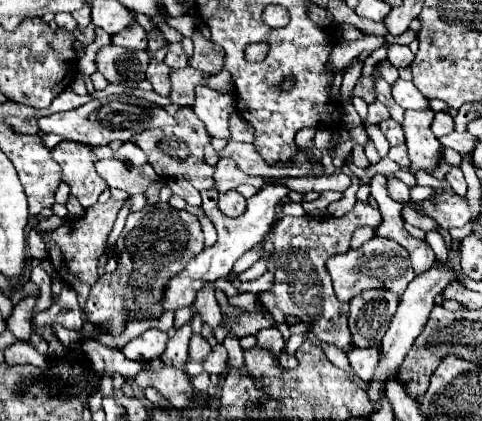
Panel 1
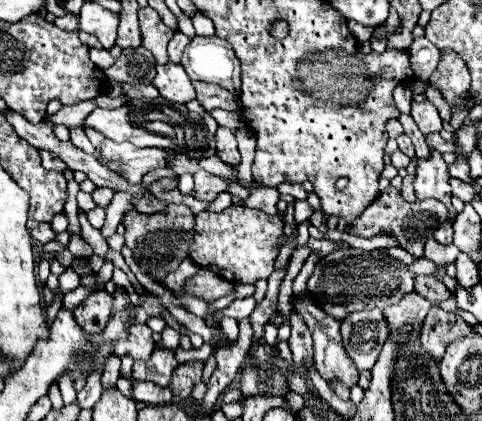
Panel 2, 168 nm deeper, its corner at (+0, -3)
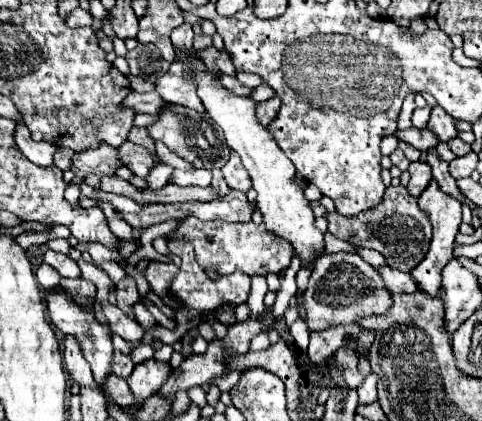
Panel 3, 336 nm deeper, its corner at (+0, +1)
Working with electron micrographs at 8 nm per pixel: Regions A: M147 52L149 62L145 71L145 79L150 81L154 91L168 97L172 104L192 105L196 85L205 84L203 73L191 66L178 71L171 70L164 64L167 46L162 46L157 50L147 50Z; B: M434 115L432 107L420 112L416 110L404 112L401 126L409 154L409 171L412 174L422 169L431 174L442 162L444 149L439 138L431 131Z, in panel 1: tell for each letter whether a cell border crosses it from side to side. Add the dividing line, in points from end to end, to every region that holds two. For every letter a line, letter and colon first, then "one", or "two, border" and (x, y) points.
A: two, border (171, 70), (168, 74), (170, 86), (168, 96)
B: one

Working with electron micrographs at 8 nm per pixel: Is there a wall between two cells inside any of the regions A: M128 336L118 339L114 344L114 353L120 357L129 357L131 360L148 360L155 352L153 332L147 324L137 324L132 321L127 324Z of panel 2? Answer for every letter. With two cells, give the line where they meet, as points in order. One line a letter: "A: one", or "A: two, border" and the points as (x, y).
A: one

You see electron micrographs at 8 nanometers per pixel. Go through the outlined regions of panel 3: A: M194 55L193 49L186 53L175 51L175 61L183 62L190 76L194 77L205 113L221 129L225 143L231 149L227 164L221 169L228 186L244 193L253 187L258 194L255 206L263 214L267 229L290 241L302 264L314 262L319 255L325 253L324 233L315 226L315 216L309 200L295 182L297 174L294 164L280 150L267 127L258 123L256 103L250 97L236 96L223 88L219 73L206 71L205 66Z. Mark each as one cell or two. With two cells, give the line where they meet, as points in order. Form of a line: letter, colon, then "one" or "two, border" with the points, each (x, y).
A: two, border (231, 151), (233, 150), (239, 156), (243, 167), (249, 175), (252, 186)

